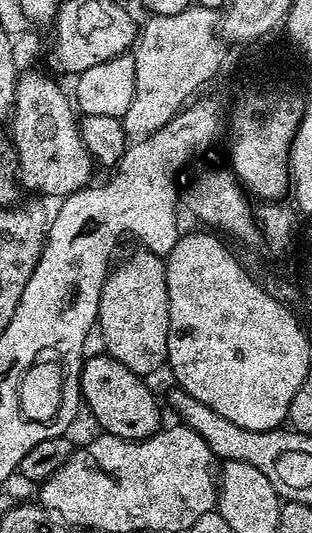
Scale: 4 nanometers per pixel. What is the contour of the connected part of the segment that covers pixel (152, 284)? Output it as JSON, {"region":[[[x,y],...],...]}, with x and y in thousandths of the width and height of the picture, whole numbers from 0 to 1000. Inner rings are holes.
{"region":[[[446,467],[410,490],[378,497],[381,492],[346,510],[317,565],[311,617],[330,623],[340,668],[410,685],[429,700],[497,700],[535,685],[542,644],[542,553],[526,484]]]}

